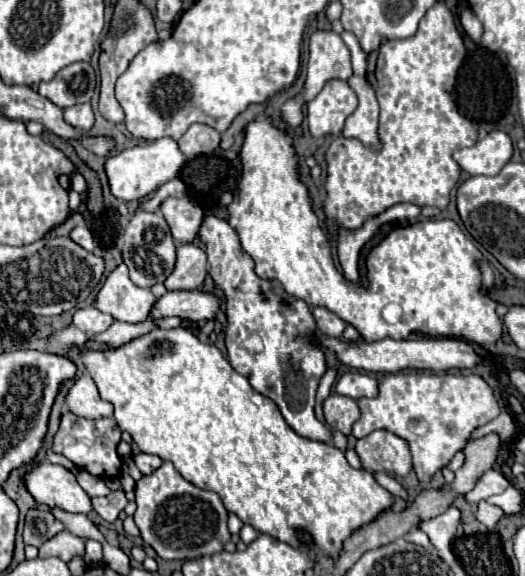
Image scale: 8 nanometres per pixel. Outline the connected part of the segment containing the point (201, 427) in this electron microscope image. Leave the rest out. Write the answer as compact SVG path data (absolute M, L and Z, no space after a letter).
M154 328L148 334L142 334L134 340L130 340L128 344L120 346L120 348L106 348L106 350L82 350L80 352L82 362L88 370L88 374L92 376L92 380L98 386L100 398L108 400L114 406L114 420L118 422L118 426L122 430L126 430L132 440L136 442L136 446L140 448L140 452L146 454L156 454L162 460L170 460L174 464L174 468L194 486L204 488L204 490L214 490L216 494L220 494L224 506L228 512L236 514L244 524L250 524L252 528L256 528L262 534L268 534L276 540L282 540L286 544L294 544L298 546L298 538L296 538L296 530L306 530L312 536L312 542L318 546L318 550L322 550L324 554L338 558L338 548L342 548L342 540L346 540L346 536L350 536L350 532L354 532L354 528L358 528L358 524L366 524L366 520L374 520L374 516L378 516L378 512L382 512L382 508L390 508L392 506L392 494L388 490L384 490L372 476L372 472L366 470L356 470L348 464L344 452L340 452L336 446L332 444L324 444L324 442L316 442L316 440L308 440L298 436L282 418L282 414L278 412L278 406L268 398L262 396L258 392L254 392L254 388L250 386L248 378L244 378L242 374L238 374L230 362L226 360L226 356L208 342L200 342L190 330L186 328L174 328L174 330L162 330L162 328Z

